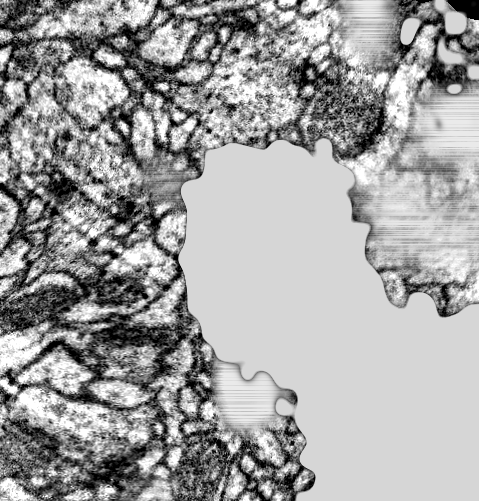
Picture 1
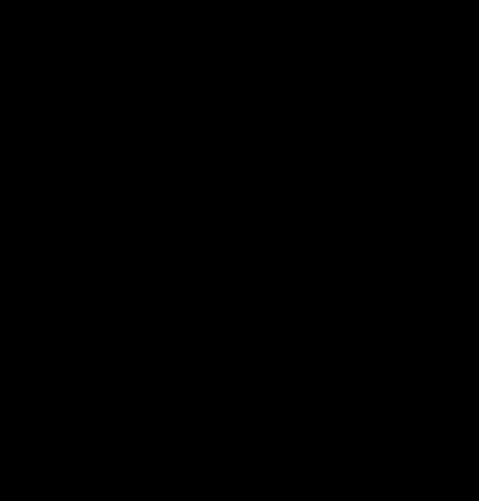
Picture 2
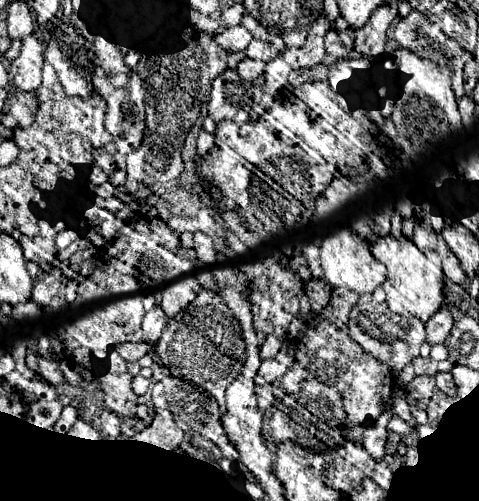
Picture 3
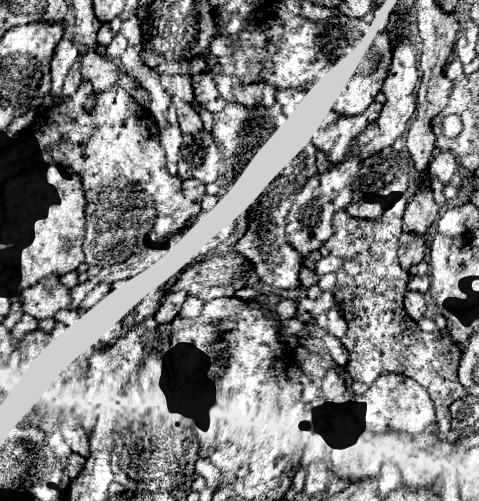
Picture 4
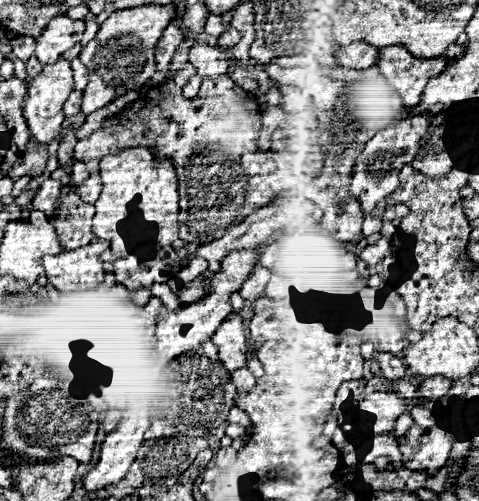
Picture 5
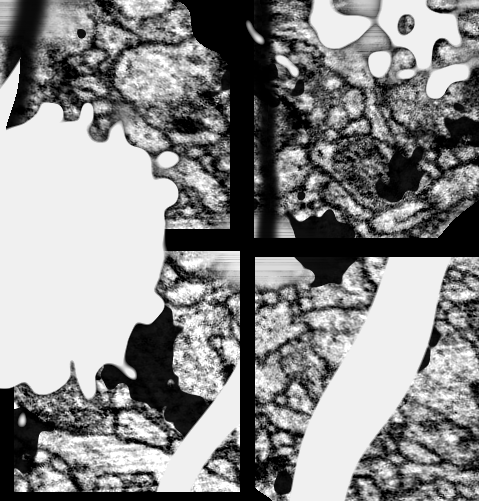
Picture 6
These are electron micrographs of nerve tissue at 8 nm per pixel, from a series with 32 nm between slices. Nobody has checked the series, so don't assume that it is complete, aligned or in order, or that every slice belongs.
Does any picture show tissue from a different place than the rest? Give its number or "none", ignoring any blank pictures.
none

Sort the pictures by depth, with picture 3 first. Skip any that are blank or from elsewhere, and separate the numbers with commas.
3, 4, 5, 1, 6

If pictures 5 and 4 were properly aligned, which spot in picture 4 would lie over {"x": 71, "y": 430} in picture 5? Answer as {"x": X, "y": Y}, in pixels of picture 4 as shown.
{"x": 37, "y": 474}

